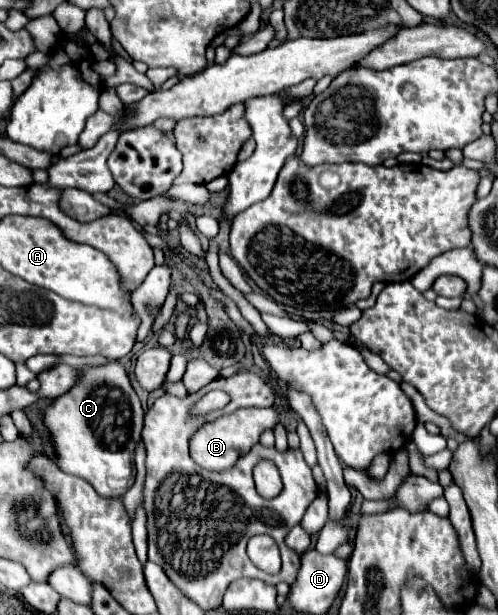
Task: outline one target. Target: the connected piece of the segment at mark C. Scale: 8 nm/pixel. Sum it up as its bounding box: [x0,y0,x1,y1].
[44,361,144,497]

